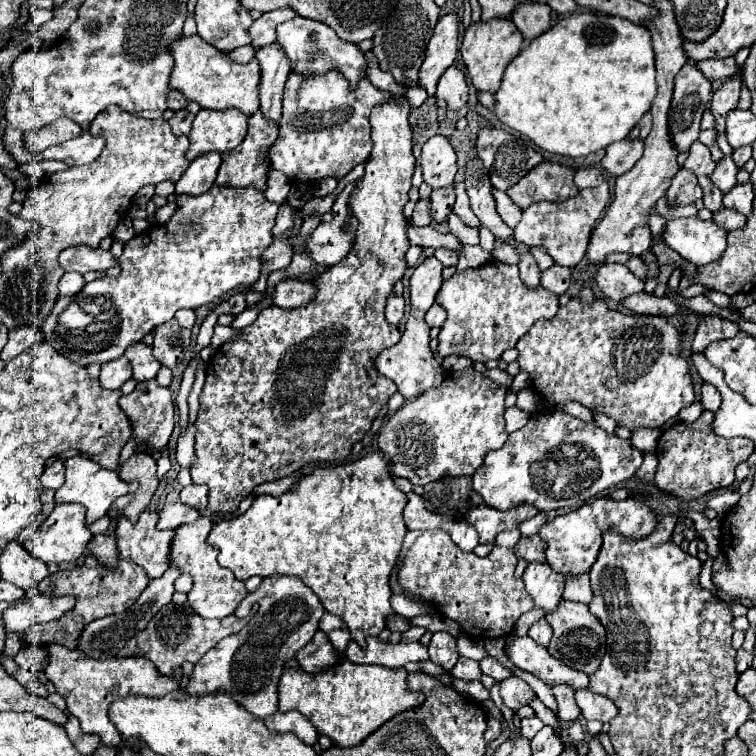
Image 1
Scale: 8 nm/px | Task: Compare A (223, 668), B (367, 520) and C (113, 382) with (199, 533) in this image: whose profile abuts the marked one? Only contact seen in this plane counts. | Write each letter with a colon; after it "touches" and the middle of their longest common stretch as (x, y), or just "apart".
A: touches (241, 602)
B: touches (216, 556)
C: apart

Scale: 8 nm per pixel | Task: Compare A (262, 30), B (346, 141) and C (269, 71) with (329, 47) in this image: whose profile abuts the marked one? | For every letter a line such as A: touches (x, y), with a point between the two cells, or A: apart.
A: touches (281, 23)
B: touches (326, 73)
C: touches (284, 54)

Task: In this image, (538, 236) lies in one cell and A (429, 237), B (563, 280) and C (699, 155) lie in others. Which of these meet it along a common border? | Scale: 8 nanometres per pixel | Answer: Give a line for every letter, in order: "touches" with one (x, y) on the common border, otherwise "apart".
A: apart
B: touches (562, 265)
C: apart

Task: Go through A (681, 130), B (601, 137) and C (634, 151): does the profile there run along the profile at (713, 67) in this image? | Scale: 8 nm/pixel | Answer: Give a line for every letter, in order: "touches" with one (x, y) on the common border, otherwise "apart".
A: touches (702, 73)
B: apart
C: apart

